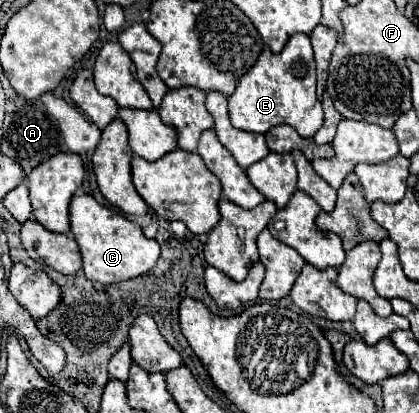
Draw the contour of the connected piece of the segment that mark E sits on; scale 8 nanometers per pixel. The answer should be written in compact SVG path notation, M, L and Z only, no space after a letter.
M294 34L280 54L272 54L270 48L264 46L256 64L248 70L248 74L244 74L244 78L240 78L234 94L228 98L228 110L230 110L232 126L238 130L264 134L272 126L290 124L300 136L304 136L304 138L314 136L318 132L318 128L322 126L324 110L316 98L316 66L314 66L314 54L312 54L312 46L310 46L310 38L306 34Z

